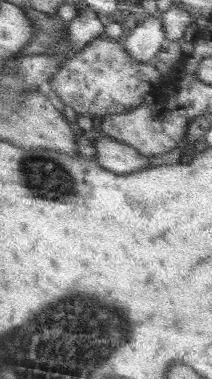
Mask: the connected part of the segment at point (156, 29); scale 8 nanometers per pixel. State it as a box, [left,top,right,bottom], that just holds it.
[120,16,169,62]

